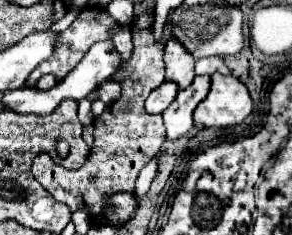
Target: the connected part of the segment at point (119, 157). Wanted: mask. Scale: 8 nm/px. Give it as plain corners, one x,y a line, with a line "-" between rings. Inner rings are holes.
133,31
133,55
131,61
123,63
119,71
125,75
121,81
121,97
111,103
101,117
93,121
95,143
81,169
69,171
53,163
47,153
39,153
33,161
33,177
71,211
83,209
89,215
97,215
105,207
105,199
119,191
133,191
141,167
159,153
165,141
165,125
161,115
149,115
145,111
145,99
149,93
165,81
163,43
157,43
153,31

